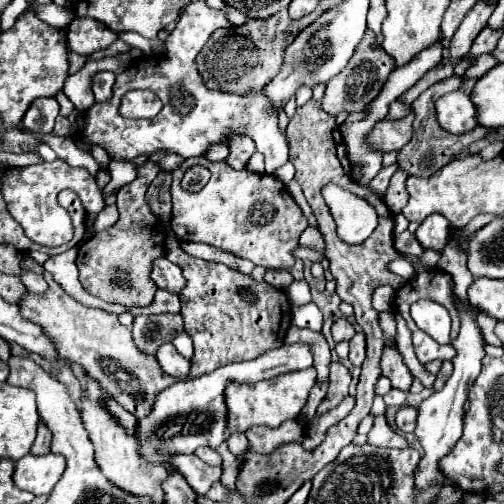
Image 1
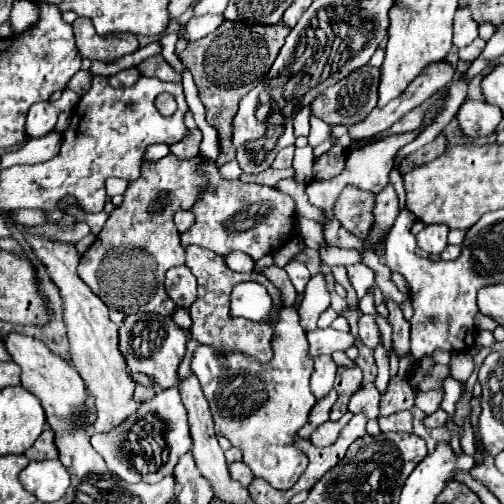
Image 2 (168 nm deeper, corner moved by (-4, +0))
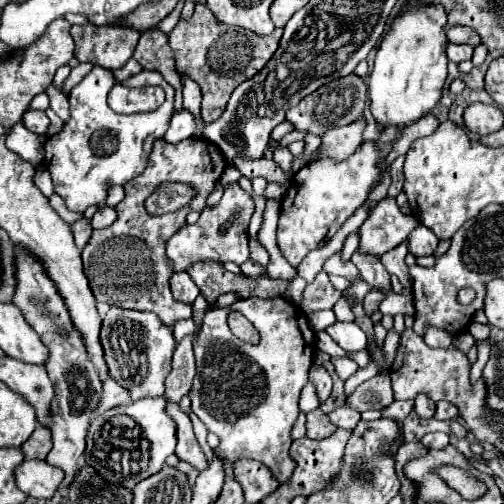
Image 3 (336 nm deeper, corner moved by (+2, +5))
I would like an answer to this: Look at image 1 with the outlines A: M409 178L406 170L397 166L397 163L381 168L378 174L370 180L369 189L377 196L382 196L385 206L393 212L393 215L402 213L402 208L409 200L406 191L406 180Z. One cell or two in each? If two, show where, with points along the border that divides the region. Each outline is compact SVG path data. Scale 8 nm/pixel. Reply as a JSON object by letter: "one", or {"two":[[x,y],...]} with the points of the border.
{"A":{"two":[[399,167],[391,175],[385,193],[382,196]]}}

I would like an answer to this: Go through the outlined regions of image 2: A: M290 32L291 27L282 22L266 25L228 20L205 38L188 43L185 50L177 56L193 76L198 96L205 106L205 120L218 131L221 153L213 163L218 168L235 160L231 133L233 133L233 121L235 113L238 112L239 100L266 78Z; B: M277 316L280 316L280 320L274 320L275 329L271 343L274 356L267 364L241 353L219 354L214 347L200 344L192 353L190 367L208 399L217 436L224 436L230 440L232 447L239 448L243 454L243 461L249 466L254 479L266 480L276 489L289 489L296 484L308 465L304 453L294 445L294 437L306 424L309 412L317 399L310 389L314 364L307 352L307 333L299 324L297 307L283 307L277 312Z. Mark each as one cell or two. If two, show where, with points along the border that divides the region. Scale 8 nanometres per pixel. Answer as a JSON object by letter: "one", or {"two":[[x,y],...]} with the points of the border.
{"A":"one","B":"one"}

